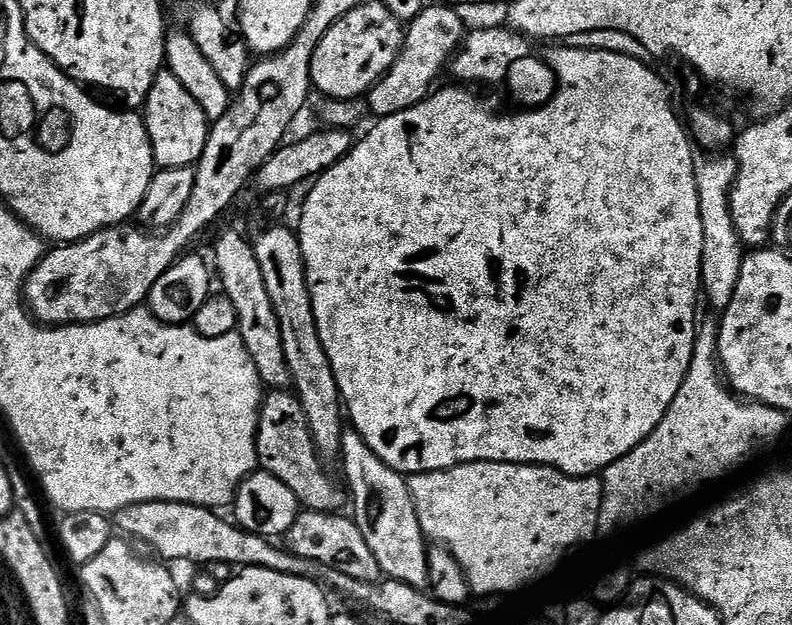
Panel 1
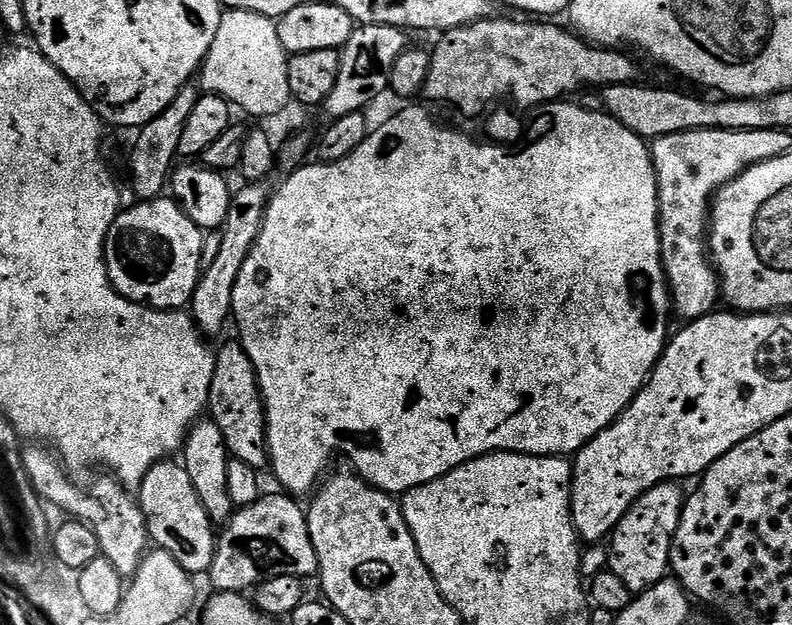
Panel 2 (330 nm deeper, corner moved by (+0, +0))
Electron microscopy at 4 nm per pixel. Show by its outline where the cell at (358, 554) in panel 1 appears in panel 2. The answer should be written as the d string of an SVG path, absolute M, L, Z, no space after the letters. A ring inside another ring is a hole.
M264 494L250 506L236 508L219 529L214 562L206 573L216 592L247 593L260 583L260 568L277 576L309 578L319 573L318 554L314 542L310 542L308 518L301 501L288 494L279 495Z

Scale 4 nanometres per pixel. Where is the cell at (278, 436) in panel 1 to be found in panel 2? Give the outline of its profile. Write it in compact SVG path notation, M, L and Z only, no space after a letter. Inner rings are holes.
M239 342L224 344L220 349L217 347L214 355L216 365L208 391L207 415L221 430L231 459L246 462L246 466L257 470L267 469L270 464L266 438L268 423L264 417L264 399L260 396L260 383L254 362L250 362L246 350Z

